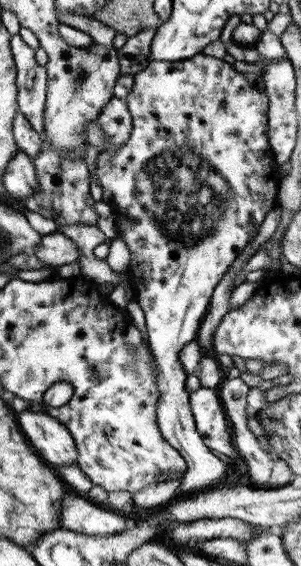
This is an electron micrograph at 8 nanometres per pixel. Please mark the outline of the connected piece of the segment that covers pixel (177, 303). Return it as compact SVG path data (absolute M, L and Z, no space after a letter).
M199 54L189 60L173 61L173 62L157 62L152 61L151 64L134 75L134 86L125 99L129 114L133 119L133 129L128 138L128 142L114 154L104 150L99 153L96 158L96 165L94 170L90 171L91 179L96 180L96 184L100 185L104 191L112 194L111 205L114 208L113 214L119 221L119 238L122 239L126 246L128 246L131 252L131 261L127 266L125 272L126 282L130 283L132 289L136 291L136 301L138 305L144 311L144 319L146 319L146 329L148 335L148 344L151 348L151 352L154 355L156 368L158 370L158 386L159 386L159 402L158 402L158 421L164 440L168 441L168 444L173 445L179 452L186 458L187 470L184 472L180 486L176 490L175 498L184 497L184 495L190 496L190 493L196 493L198 491L206 491L214 485L224 482L228 466L219 457L216 457L204 444L202 434L198 431L198 426L195 424L195 415L191 410L191 396L190 392L186 391L186 378L189 374L184 371L182 363L180 363L180 352L182 348L188 344L188 342L196 341L198 334L198 328L200 328L200 322L202 318L207 316L209 312L208 306L210 304L210 298L212 298L212 292L215 292L215 288L220 283L220 280L224 279L228 268L235 264L235 260L238 259L238 254L244 251L246 244L255 238L260 230L260 224L264 222L264 216L272 210L272 206L276 204L276 194L278 193L278 184L280 184L280 170L278 170L278 164L274 160L274 151L270 148L269 141L269 104L268 94L260 92L258 88L254 88L244 74L237 72L235 68L228 64L228 62L222 62L210 56Z

